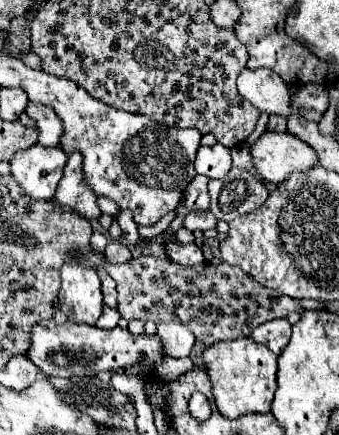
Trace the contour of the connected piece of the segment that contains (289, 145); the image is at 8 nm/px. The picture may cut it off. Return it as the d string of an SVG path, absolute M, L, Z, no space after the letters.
M262 133L250 153L258 173L274 185L288 181L294 173L308 173L318 165L316 151L298 141L298 137L290 137L290 133Z

